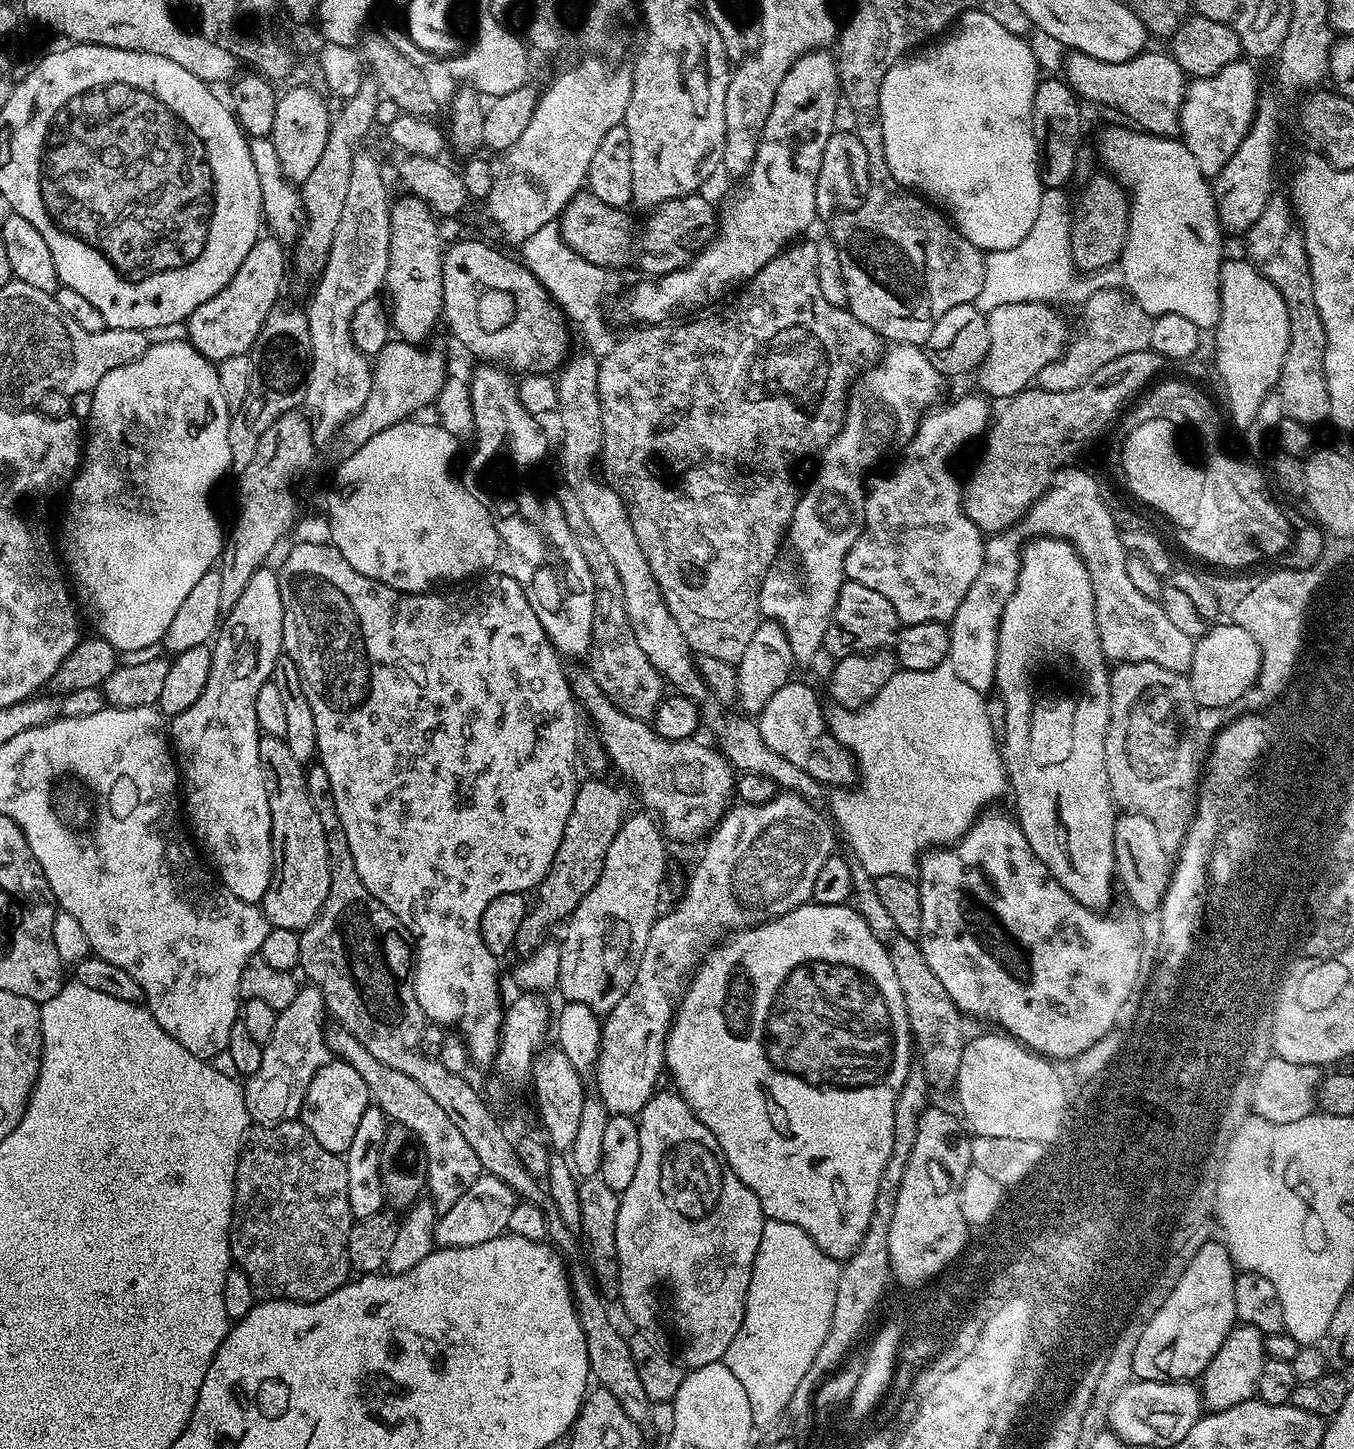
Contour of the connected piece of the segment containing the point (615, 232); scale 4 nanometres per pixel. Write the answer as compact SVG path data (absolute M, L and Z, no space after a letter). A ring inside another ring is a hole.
M581 190L564 208L559 223L561 237L571 250L587 262L596 263L605 270L620 268L631 258L632 243L636 240L628 214L625 209L606 206L606 202L602 202L594 193Z

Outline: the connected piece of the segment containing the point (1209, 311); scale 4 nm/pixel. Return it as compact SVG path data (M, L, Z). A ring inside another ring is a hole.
M1108 128L1101 134L1100 141L1096 144L1096 152L1100 155L1101 162L1108 167L1105 169L1130 193L1128 237L1122 257L1123 287L1136 304L1142 306L1142 310L1153 318L1162 314L1182 314L1182 318L1190 318L1190 322L1194 322L1194 326L1198 326L1201 330L1215 329L1216 323L1220 320L1220 265L1226 259L1226 253L1224 253L1226 232L1220 224L1219 212L1216 209L1216 198L1212 192L1213 185L1210 183L1209 177L1204 176L1202 170L1198 168L1198 162L1194 162L1194 154L1190 154L1190 150L1184 145L1183 139L1170 136L1151 136L1149 132L1128 128Z

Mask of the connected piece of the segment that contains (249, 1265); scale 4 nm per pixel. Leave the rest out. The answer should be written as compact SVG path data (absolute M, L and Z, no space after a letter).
M299 1119L291 1120L278 1126L269 1128L257 1127L247 1133L246 1139L240 1150L240 1157L236 1163L236 1189L232 1199L232 1225L228 1231L228 1241L235 1267L243 1270L246 1278L250 1278L253 1288L261 1297L270 1300L297 1300L303 1304L313 1304L316 1300L326 1298L326 1294L334 1294L350 1279L350 1261L348 1258L348 1239L354 1223L350 1210L350 1198L346 1190L346 1166L344 1156L335 1156L330 1150L325 1150L315 1140L314 1134Z

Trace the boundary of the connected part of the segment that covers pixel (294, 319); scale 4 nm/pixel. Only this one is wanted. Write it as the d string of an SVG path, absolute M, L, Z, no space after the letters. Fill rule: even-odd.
M284 302L277 303L266 318L250 355L254 362L250 396L246 398L244 405L231 413L228 435L232 464L236 466L250 462L263 432L281 414L280 396L292 396L293 402L296 403L293 405L296 406L304 403L304 391L308 389L308 368L312 365L307 311L295 312L294 309L287 308Z

